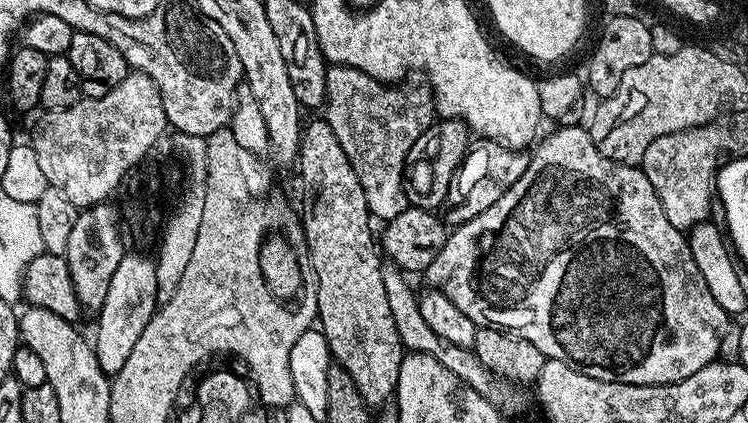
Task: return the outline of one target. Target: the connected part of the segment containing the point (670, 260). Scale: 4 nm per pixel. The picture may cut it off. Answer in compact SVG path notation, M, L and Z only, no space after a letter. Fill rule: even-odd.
M557 127L555 131L550 133L544 141L541 139L531 149L531 160L526 172L522 174L522 178L518 179L518 182L515 182L514 186L506 190L498 202L494 202L488 210L483 210L477 217L470 218L461 226L451 229L449 238L442 246L442 250L438 250L434 262L430 262L430 266L426 269L426 277L428 276L429 280L427 283L433 288L446 290L450 302L454 302L454 306L458 306L458 310L462 310L462 314L466 314L466 318L470 318L477 326L481 328L503 328L515 335L522 336L524 339L534 342L534 346L538 346L538 350L545 358L566 362L590 378L598 378L602 382L622 382L623 384L676 384L679 380L690 378L690 374L698 374L698 370L702 370L702 366L712 363L720 356L720 343L724 341L724 333L729 331L728 320L730 320L730 316L729 313L722 310L722 306L718 306L718 302L714 302L714 294L710 294L710 290L706 286L706 278L702 278L698 266L694 266L694 254L690 254L687 235L681 229L670 226L670 218L666 218L666 210L662 210L662 202L658 202L658 194L654 190L654 186L650 186L650 178L646 178L643 167L620 164L616 160L606 159L598 150L598 146L594 146L591 131L587 127Z

